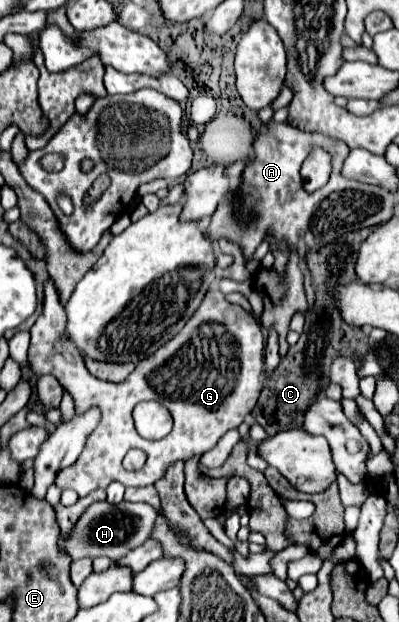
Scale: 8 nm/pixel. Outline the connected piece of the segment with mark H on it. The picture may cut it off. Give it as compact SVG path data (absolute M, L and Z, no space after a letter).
M106 501L94 503L80 517L72 535L68 539L62 539L64 549L72 555L72 559L80 559L86 555L94 559L106 555L112 561L116 561L150 537L154 519L156 519L156 509L150 507L148 503L126 503L126 501L122 501L120 505L110 505Z

